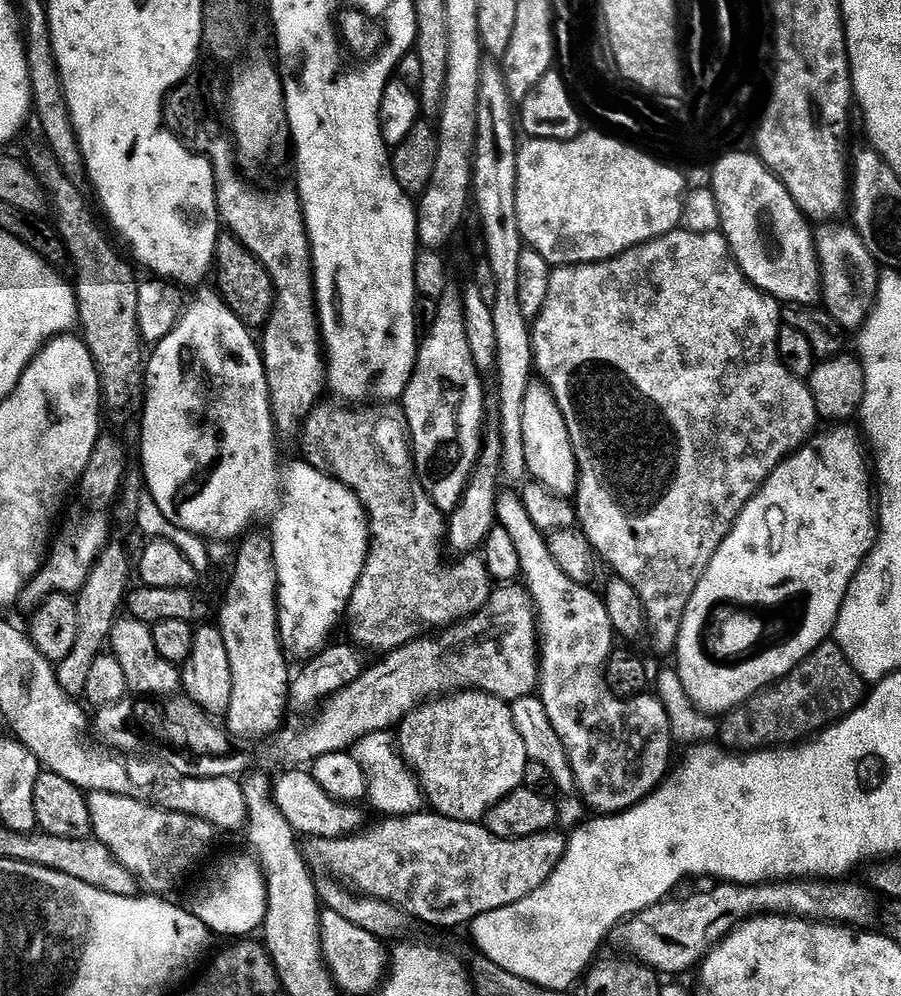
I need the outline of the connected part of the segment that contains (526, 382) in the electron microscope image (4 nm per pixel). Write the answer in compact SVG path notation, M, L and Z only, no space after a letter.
M518 292L496 293L492 305L493 320L497 338L498 359L498 402L500 404L500 440L503 442L503 454L500 456L500 465L503 475L508 479L523 483L527 479L525 442L522 439L522 418L525 412L526 390L532 383L534 374L535 356L532 348L532 333L530 322L525 318L520 307Z

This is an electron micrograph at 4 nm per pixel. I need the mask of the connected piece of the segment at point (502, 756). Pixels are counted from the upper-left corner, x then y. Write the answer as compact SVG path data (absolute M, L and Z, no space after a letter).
M463 689L433 699L407 714L398 732L399 755L417 776L429 807L437 815L479 823L487 817L492 806L525 783L526 768L530 766L526 744L514 726L511 705L492 694Z

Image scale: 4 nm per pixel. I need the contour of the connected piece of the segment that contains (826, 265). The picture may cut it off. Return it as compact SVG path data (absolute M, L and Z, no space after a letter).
M821 225L815 233L816 253L820 259L822 304L834 322L838 322L845 333L852 334L863 328L876 307L876 292L880 289L882 272L860 233L851 227L848 229L838 225Z

